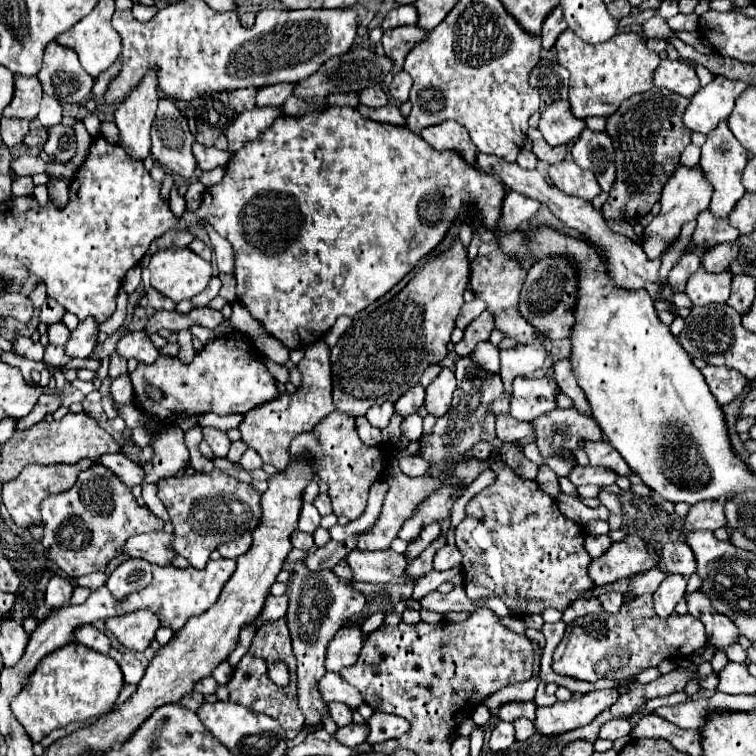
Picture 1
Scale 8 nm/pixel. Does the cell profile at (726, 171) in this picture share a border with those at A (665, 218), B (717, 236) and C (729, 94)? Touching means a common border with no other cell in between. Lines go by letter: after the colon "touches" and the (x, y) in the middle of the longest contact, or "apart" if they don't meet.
A: touches (707, 181)
B: touches (714, 214)
C: touches (716, 126)

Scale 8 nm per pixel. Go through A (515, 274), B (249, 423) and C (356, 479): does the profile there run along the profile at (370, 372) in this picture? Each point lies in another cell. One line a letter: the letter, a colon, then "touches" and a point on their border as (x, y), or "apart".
A: touches (469, 273)
B: touches (331, 380)
C: touches (345, 413)

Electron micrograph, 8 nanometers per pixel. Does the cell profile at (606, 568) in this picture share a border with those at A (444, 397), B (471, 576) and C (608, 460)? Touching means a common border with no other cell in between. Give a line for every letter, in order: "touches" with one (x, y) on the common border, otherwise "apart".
A: apart
B: touches (588, 573)
C: apart

